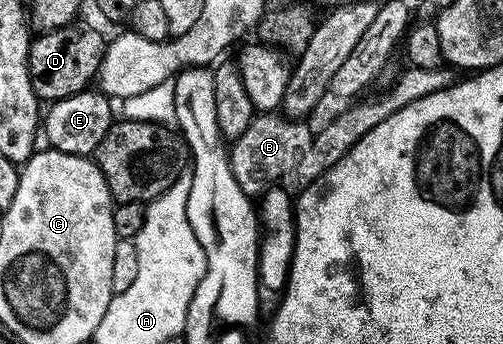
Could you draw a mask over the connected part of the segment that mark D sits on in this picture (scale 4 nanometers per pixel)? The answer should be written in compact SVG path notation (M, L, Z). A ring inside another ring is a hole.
M74 22L50 32L41 32L32 37L29 45L29 77L38 101L52 102L62 100L76 92L86 91L94 83L97 71L101 65L101 59L105 53L107 40L106 37L101 37L99 29L92 28L89 24L81 23Z

